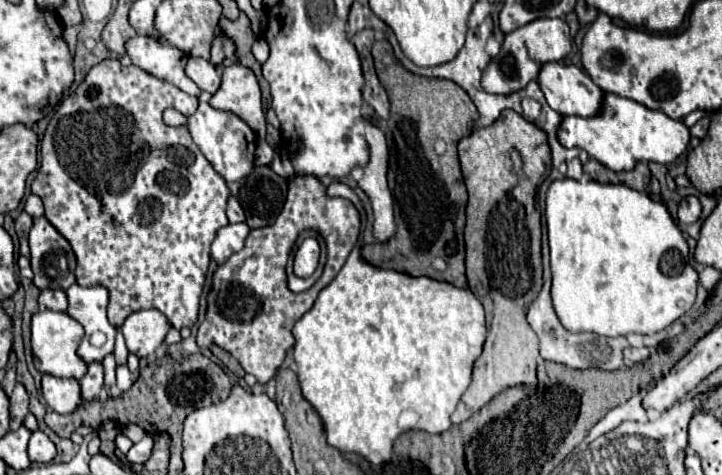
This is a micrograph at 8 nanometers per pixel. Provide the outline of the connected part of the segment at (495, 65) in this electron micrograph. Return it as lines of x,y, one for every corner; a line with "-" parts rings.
535,19
511,33
505,35
501,51
491,59
487,69
483,71
483,89
487,93
511,93
515,89
523,89
531,79
537,77
539,69
547,61
561,61
571,51
569,27
563,19

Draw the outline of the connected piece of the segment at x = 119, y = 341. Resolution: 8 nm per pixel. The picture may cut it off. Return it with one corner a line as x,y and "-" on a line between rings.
117,331
117,337
115,337
115,359
117,359
117,363
119,365
123,365
123,363
127,363
127,347
125,347
125,341
123,341
123,335

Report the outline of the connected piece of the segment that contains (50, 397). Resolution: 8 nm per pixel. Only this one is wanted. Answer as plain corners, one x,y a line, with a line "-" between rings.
43,375
41,393
47,405
61,413
73,413
81,403
81,385
75,379
59,379
53,375

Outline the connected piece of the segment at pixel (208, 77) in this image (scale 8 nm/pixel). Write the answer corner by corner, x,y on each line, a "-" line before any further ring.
189,57
185,73
189,79
193,79
197,83
199,89
207,91
207,93
215,93
219,89
221,83
221,75
219,71
205,59
197,59
197,57

